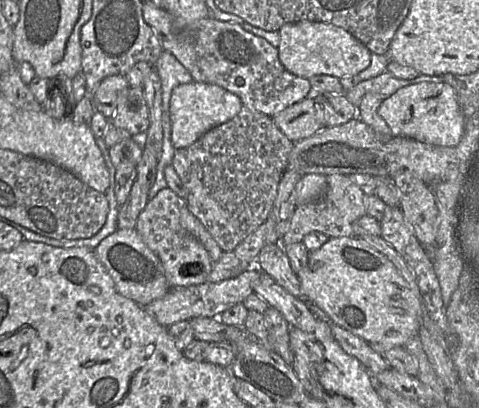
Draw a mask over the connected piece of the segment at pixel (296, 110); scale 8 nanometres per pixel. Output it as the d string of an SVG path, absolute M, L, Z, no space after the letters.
M308 97L286 107L272 119L293 143L308 138L323 128L314 105L314 99Z

